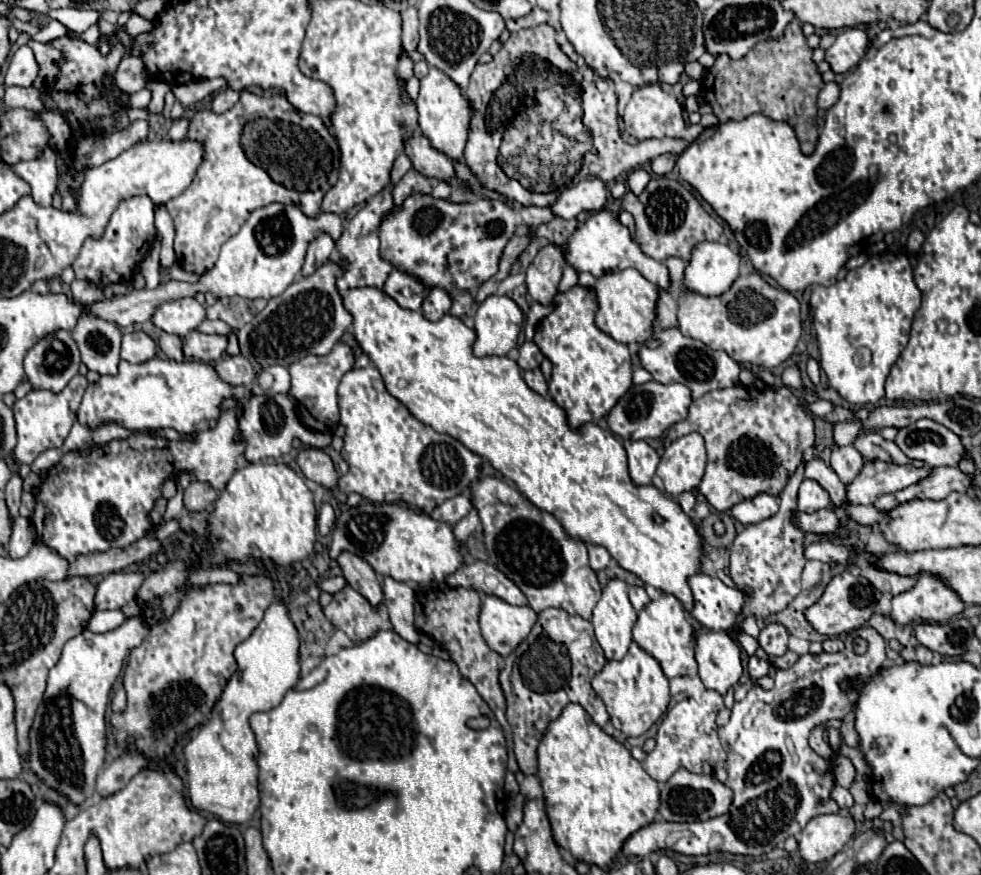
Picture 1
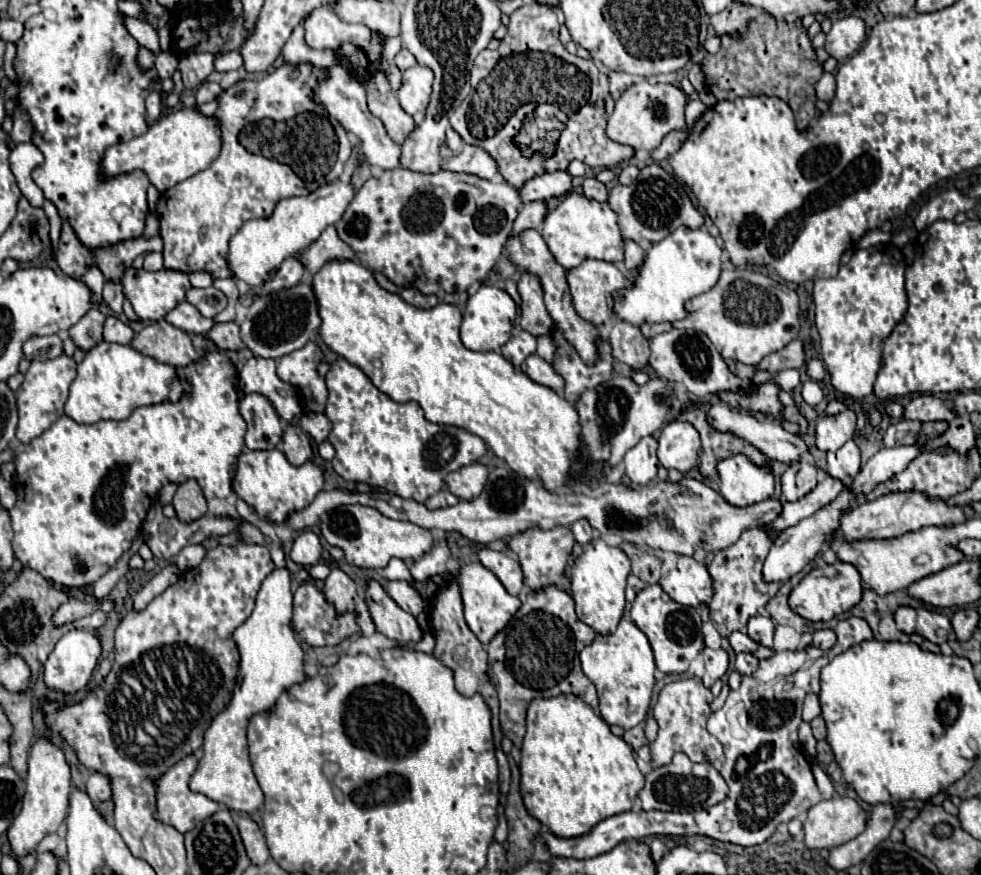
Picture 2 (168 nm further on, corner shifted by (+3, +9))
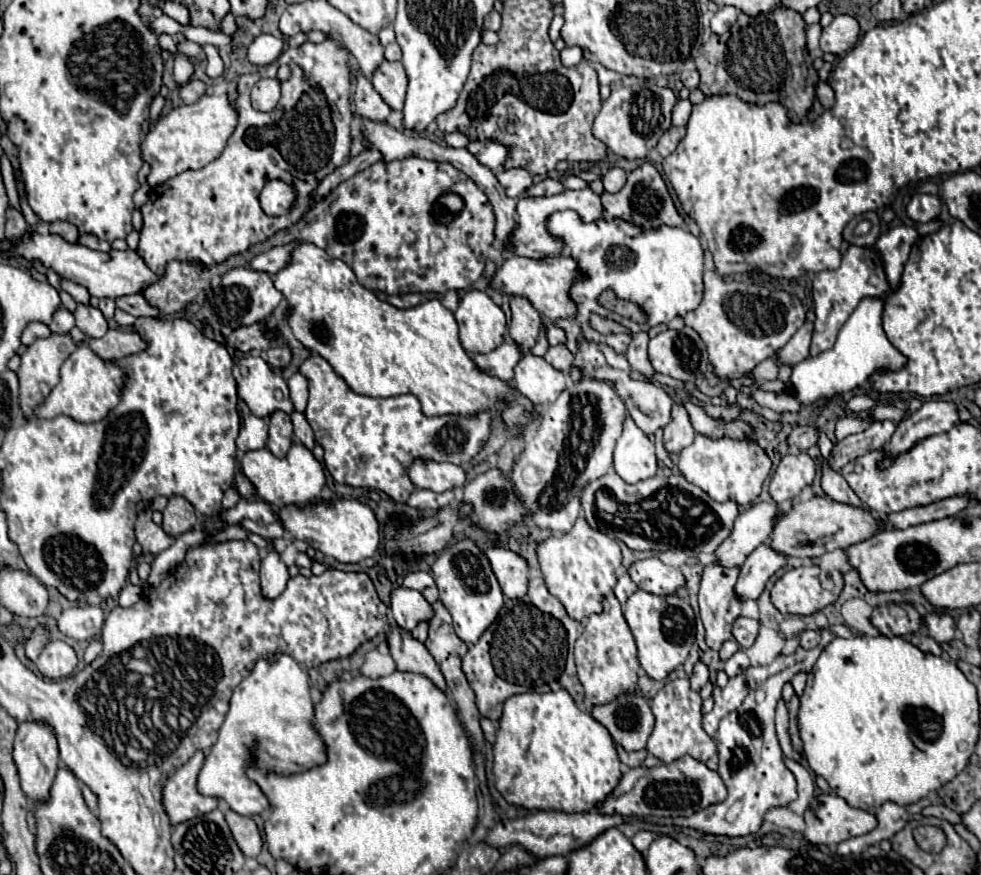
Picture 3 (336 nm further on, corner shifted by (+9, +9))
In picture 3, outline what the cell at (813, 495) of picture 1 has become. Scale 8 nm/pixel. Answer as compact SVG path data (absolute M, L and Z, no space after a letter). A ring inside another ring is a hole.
M809 454L783 456L769 482L771 498L779 504L795 500L801 494L801 490L813 482L815 470L815 462Z

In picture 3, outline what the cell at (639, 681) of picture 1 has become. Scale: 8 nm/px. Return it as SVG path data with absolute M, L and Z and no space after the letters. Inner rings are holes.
M609 594L603 600L603 614L593 614L587 618L585 630L575 642L575 664L579 680L585 688L585 706L589 712L593 706L603 706L621 694L633 694L637 690L637 672L641 668L637 644L615 594Z

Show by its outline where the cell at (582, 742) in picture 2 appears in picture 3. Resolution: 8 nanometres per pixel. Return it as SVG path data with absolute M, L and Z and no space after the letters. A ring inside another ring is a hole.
M567 690L549 694L515 694L505 702L499 720L497 744L493 746L495 786L511 806L527 810L559 810L559 812L589 812L597 802L615 790L621 778L621 760L611 734L589 714L577 708Z

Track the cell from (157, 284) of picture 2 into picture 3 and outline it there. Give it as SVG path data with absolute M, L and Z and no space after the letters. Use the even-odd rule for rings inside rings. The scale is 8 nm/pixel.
M25 234L19 242L15 242L15 252L31 260L41 260L47 268L53 268L59 276L69 278L89 290L95 298L111 298L117 300L125 294L139 294L145 292L145 286L153 286L153 282L159 282L159 276L145 266L143 258L135 250L111 250L109 254L91 250L83 244L69 244L61 236L53 234Z

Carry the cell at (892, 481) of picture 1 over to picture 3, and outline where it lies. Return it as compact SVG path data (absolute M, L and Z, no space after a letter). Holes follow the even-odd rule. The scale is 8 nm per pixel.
M757 502L739 514L731 536L717 548L715 556L723 566L741 566L745 558L773 532L773 518L781 514L781 506L771 502Z

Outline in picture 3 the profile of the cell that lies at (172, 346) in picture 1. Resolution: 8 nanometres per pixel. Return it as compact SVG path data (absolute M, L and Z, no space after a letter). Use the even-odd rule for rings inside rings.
M109 330L103 338L89 340L89 346L107 360L125 358L129 354L139 354L145 350L145 340L133 330Z

